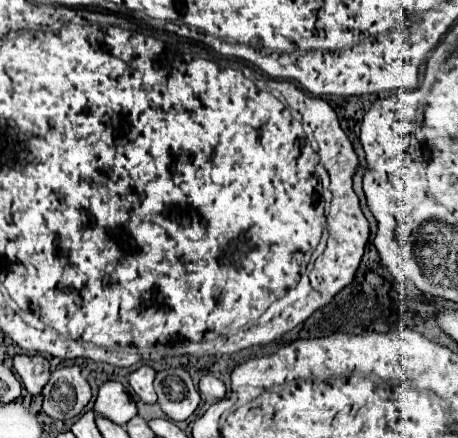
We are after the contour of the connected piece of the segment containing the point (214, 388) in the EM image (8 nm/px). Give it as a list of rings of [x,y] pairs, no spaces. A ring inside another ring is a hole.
[[[210,374],[200,378],[198,388],[200,388],[200,394],[208,400],[220,400],[226,394],[226,386],[222,384],[222,380],[218,380],[216,376],[210,376]]]

